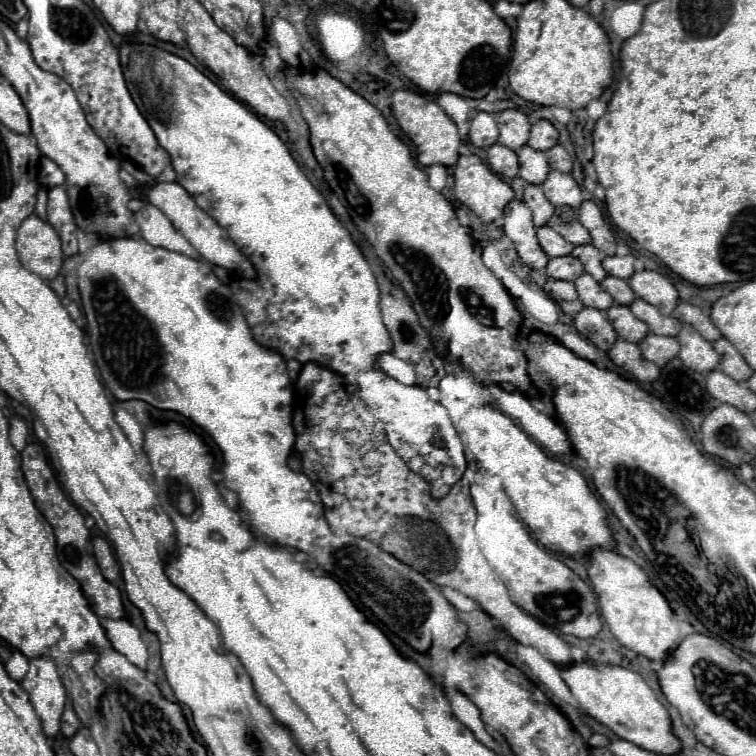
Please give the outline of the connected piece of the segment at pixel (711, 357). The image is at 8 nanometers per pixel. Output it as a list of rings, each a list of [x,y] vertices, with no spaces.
[[[684,324],[676,338],[682,346],[678,358],[686,368],[694,372],[710,372],[718,366],[718,352],[690,324]]]

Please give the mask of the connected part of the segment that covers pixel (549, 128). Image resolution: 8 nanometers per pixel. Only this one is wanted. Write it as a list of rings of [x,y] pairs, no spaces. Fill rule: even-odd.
[[[538,120],[532,124],[528,146],[534,150],[550,150],[550,146],[558,144],[558,130],[548,120]]]

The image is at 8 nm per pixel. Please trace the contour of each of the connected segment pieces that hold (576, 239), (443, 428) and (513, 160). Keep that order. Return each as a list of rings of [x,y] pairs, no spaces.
[[[560,206],[556,208],[554,216],[550,218],[548,226],[552,230],[556,230],[562,238],[566,238],[568,242],[572,242],[574,246],[584,246],[590,244],[590,234],[588,230],[580,224],[578,220],[578,210],[570,208],[570,206]]]
[[[378,368],[358,372],[356,382],[360,400],[378,420],[384,422],[388,440],[398,456],[406,462],[406,466],[410,466],[410,470],[422,474],[422,478],[430,482],[432,496],[436,500],[446,496],[466,470],[464,446],[456,430],[450,424],[444,424],[444,420],[448,420],[446,410],[438,402],[432,402],[422,386],[406,386],[396,382]]]
[[[494,144],[488,148],[488,164],[500,176],[506,176],[506,178],[518,176],[518,156],[514,150],[502,144]]]

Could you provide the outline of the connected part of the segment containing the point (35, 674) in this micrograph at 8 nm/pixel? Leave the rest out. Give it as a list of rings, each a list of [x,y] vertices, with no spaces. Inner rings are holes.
[[[44,656],[30,660],[30,670],[20,684],[30,696],[44,734],[54,738],[60,732],[60,718],[66,704],[66,688],[60,682],[54,662]]]

